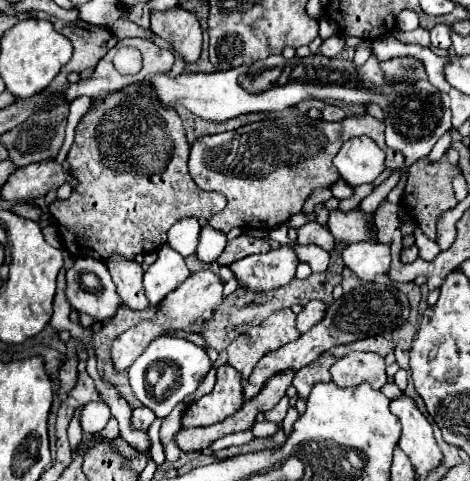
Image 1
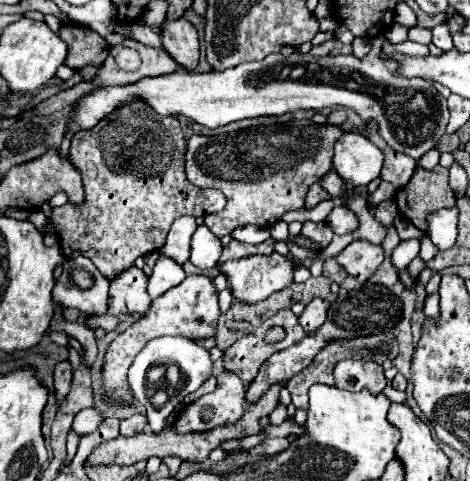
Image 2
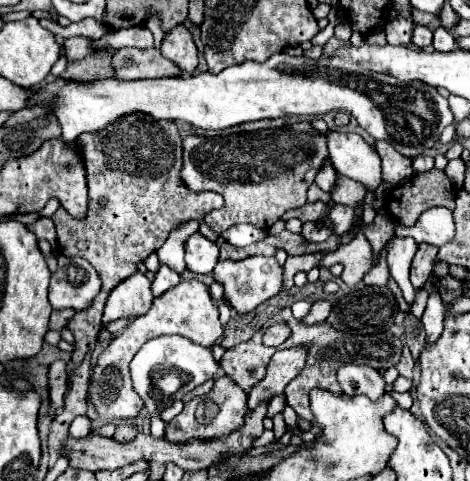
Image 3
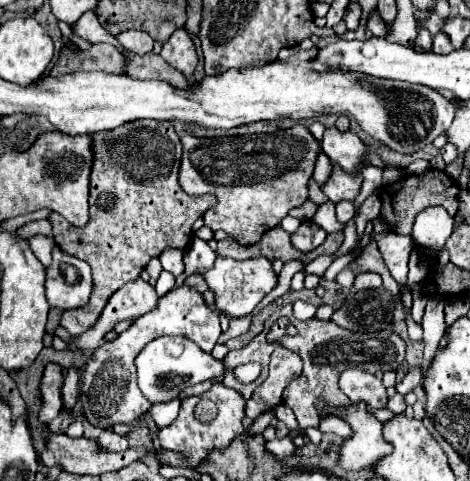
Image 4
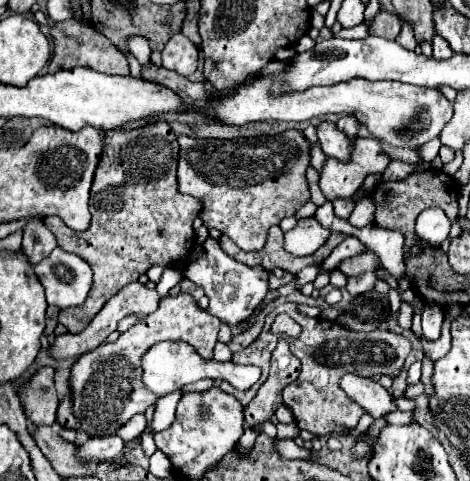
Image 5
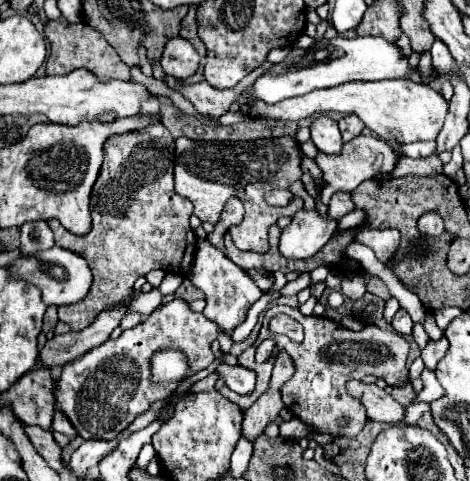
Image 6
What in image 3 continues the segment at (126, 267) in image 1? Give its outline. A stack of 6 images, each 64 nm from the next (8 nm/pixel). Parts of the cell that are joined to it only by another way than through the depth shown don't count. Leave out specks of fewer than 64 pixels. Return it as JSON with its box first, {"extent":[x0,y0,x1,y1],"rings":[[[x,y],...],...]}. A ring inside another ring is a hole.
{"extent":[102,272,154,328],"rings":[[[136,272],[136,276],[130,276],[128,280],[120,282],[106,300],[106,308],[102,314],[102,328],[120,318],[146,314],[154,300],[150,286],[152,286],[150,280],[142,272]]]}

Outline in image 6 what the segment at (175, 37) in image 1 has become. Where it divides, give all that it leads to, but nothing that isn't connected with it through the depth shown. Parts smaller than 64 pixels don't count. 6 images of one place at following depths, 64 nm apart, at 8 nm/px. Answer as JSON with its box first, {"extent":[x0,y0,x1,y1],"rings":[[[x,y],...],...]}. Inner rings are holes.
{"extent":[160,36,200,82],"rings":[[[180,36],[168,40],[160,58],[160,64],[168,76],[178,82],[184,82],[198,70],[200,56],[192,48],[192,44]]]}

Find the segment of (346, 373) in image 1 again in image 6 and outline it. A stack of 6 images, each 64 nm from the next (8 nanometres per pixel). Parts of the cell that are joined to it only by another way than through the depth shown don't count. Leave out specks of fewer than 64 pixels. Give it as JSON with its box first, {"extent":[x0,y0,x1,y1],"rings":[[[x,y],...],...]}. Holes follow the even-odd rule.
{"extent":[348,380,406,424],"rings":[[[350,380],[348,392],[364,404],[370,420],[378,420],[386,424],[402,422],[404,412],[406,412],[404,406],[400,406],[386,390],[378,388],[376,384],[364,384],[358,380]]]}

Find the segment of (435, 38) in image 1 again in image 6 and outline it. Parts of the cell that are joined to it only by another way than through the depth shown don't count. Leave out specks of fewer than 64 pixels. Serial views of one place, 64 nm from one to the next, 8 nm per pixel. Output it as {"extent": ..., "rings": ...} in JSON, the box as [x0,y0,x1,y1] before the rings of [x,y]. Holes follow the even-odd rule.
{"extent":[430,40,454,76],"rings":[[[434,40],[430,54],[432,54],[432,66],[434,66],[434,70],[440,72],[440,76],[446,76],[452,70],[452,64],[454,64],[454,58],[448,52],[446,44],[442,40]]]}

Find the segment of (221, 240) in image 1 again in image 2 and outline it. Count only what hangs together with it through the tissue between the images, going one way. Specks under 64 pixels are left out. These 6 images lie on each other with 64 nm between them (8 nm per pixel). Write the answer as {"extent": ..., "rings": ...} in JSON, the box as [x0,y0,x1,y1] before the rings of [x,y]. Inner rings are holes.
{"extent":[190,226,222,272],"rings":[[[198,226],[190,242],[190,262],[196,268],[208,272],[218,264],[220,252],[222,252],[220,240],[206,226]]]}

